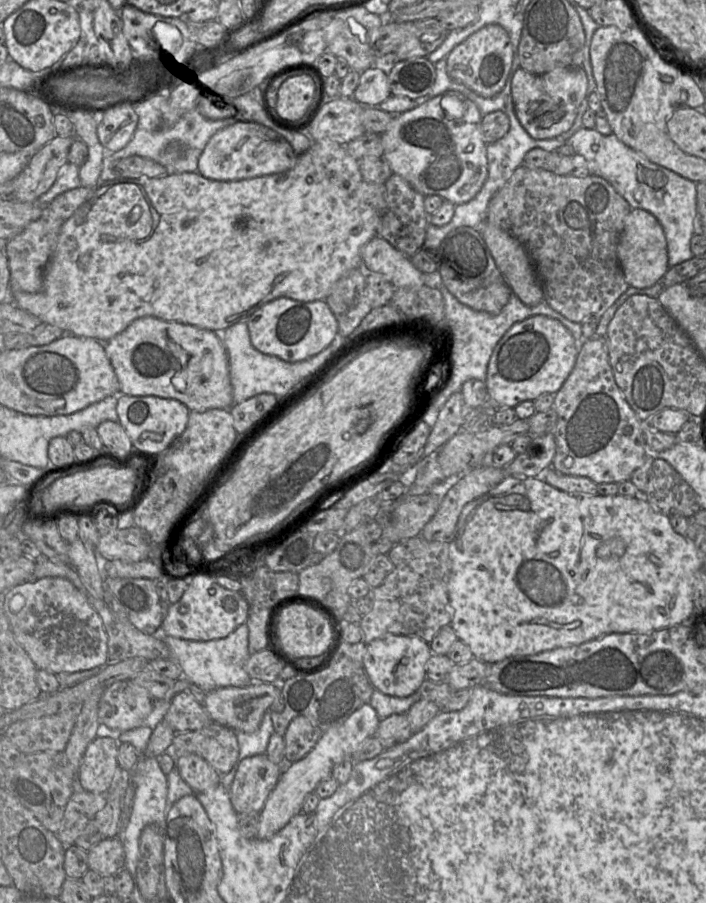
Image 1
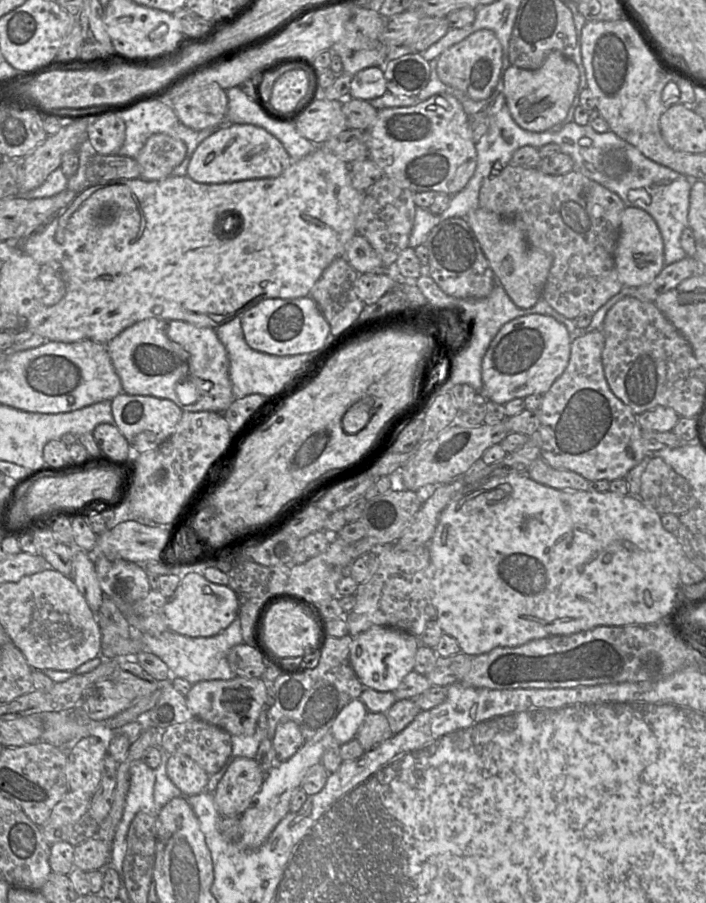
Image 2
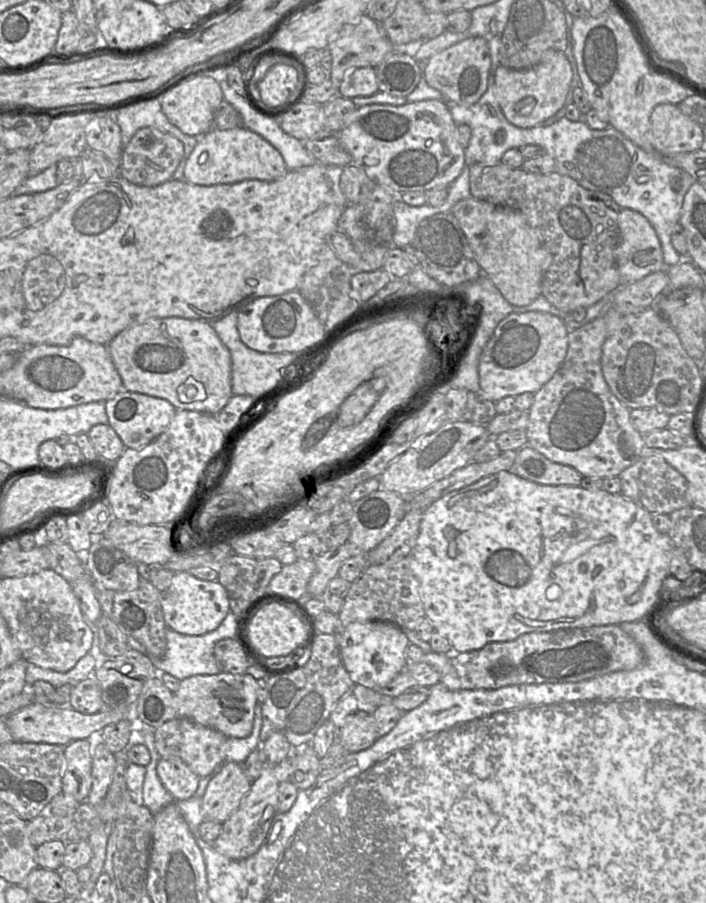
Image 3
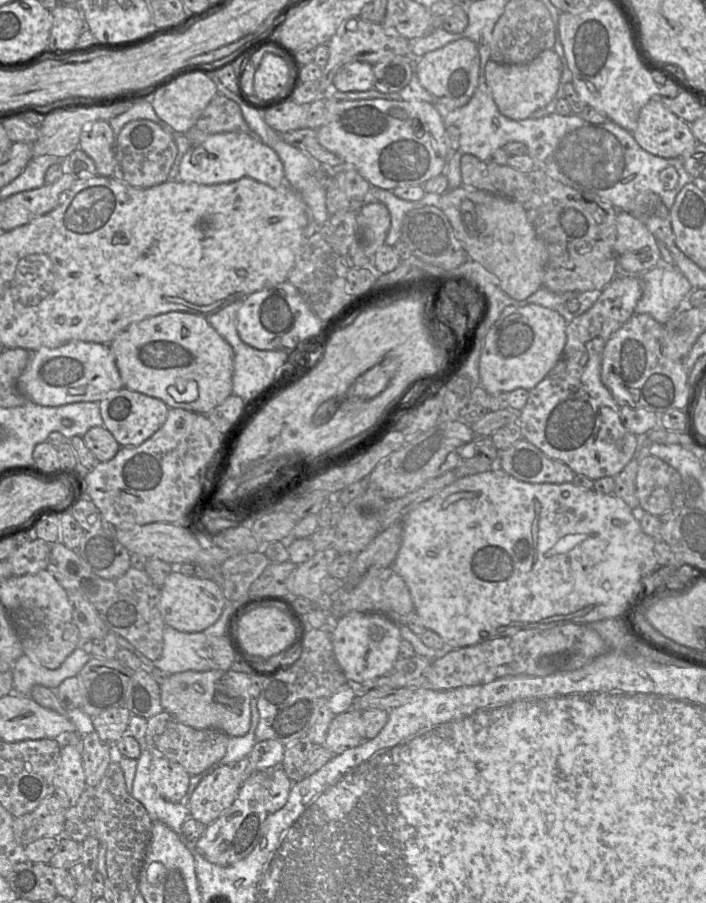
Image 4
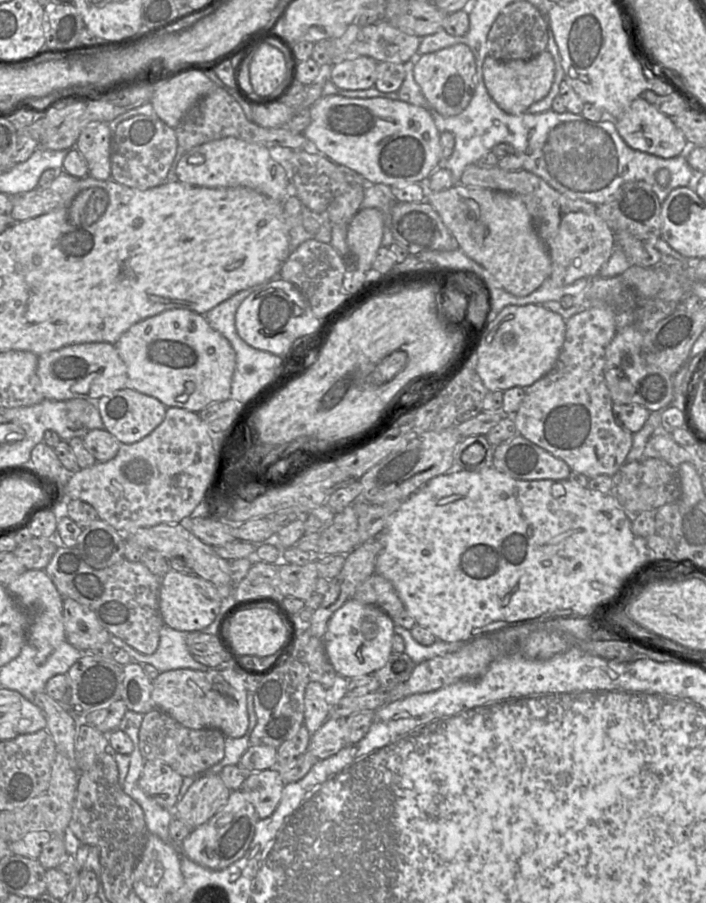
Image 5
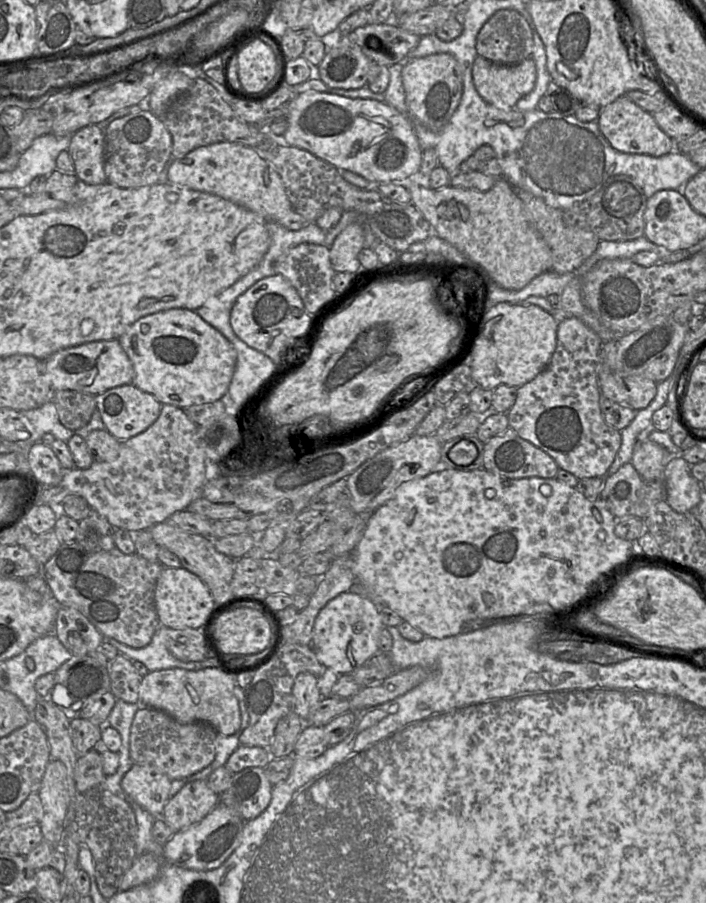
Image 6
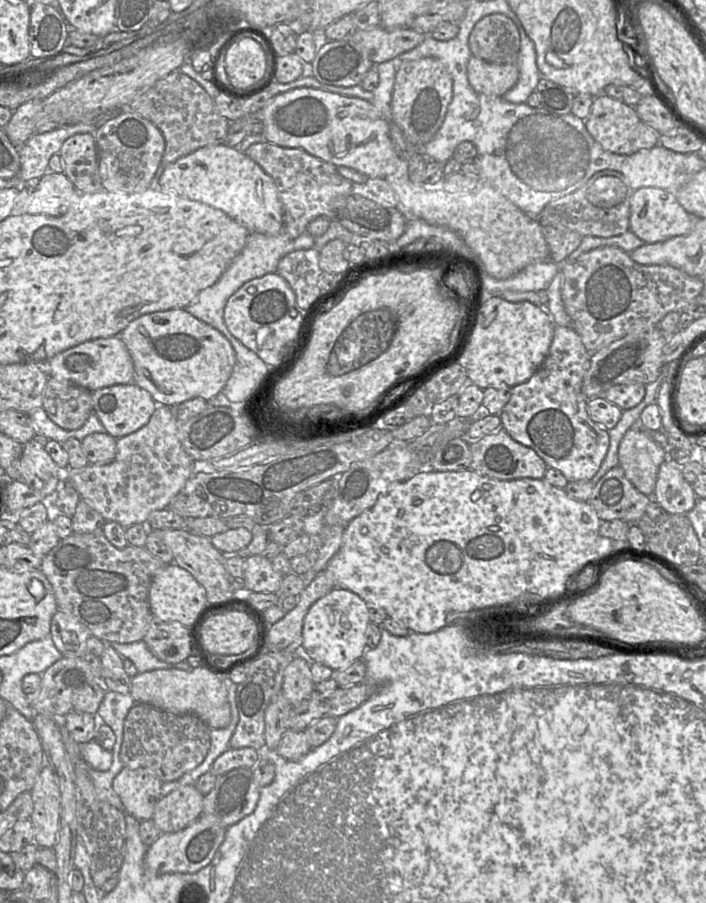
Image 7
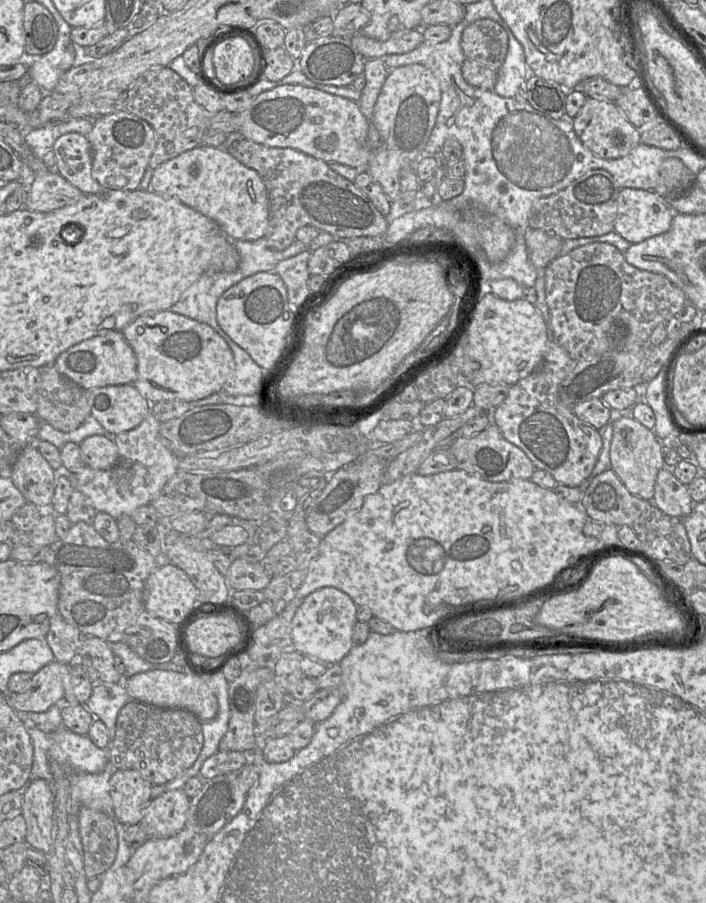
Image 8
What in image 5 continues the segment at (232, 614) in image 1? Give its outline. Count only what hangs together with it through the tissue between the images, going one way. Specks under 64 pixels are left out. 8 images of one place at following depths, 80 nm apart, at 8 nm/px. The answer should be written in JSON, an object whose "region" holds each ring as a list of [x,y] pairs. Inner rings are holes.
{"region":[[[174,570],[161,578],[159,589],[159,611],[163,624],[177,631],[202,631],[220,613],[222,598],[215,586],[197,575],[186,575]]]}

